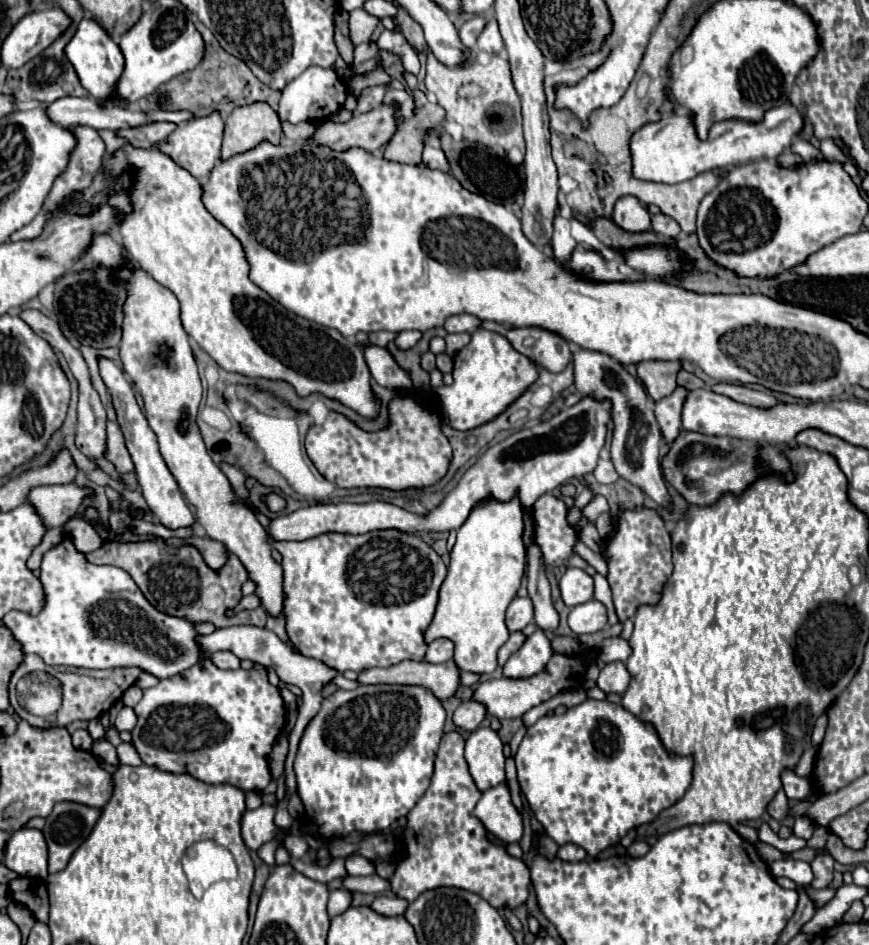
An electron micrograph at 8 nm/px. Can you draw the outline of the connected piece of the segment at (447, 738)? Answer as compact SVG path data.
M457 730L443 734L435 756L431 784L407 814L405 838L399 842L399 852L403 856L397 860L393 876L387 880L391 892L409 902L425 890L455 886L479 894L493 908L515 910L529 898L529 866L523 860L513 858L505 846L489 842L481 820L475 820L473 810L481 792L471 780L467 760L463 756L463 744L465 740Z

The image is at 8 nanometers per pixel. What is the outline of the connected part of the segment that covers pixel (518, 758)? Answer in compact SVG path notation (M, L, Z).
M591 698L569 708L565 714L543 716L529 726L515 754L515 762L521 790L537 822L559 846L577 844L591 858L607 846L617 844L639 824L651 822L663 808L675 804L689 788L693 768L689 756L669 758L651 724L637 720L621 704Z

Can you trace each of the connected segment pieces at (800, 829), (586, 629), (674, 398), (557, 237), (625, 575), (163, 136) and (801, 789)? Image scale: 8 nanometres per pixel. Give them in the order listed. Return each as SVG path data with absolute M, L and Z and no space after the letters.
M807 814L797 816L795 818L795 824L793 824L793 834L799 836L799 838L809 840L811 838L811 832L813 832L813 822L807 818Z
M589 600L585 604L579 604L579 606L571 608L567 622L569 622L569 628L577 636L591 634L591 632L601 630L607 624L607 610L601 602Z
M677 386L675 392L667 400L659 400L655 404L655 418L661 426L661 432L667 442L673 442L677 432L681 430L681 410L683 410L683 400L687 398L687 388Z
M561 216L555 218L555 234L551 240L551 250L557 260L571 260L571 252L575 250L577 242L571 236L571 220L565 220Z
M629 508L619 510L615 520L615 532L605 540L605 558L607 558L607 582L613 592L613 604L619 622L629 620L639 606L659 604L663 584L669 580L671 564L671 534L665 528L663 518L653 508Z
M151 122L151 124L119 130L117 134L127 138L127 142L131 142L137 148L153 148L155 144L161 144L163 140L167 140L167 136L175 128L177 124L171 124L171 122Z
M785 770L781 776L783 790L789 800L803 800L809 792L809 782L807 778L801 778L795 774L795 770Z

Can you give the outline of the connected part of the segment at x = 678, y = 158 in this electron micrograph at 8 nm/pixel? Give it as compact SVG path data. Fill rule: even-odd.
M783 104L779 108L767 110L761 124L749 124L743 120L717 122L711 126L709 138L701 142L695 136L689 112L677 108L673 110L671 116L665 116L659 122L649 122L631 136L629 140L629 150L633 160L631 172L639 180L675 184L691 180L707 170L747 164L761 158L777 158L783 152L783 148L791 144L791 138L801 130L801 126L803 126L803 114L795 106Z

